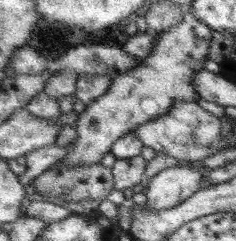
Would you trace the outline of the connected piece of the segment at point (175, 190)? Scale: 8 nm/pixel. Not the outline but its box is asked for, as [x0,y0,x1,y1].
[144,163,206,211]

